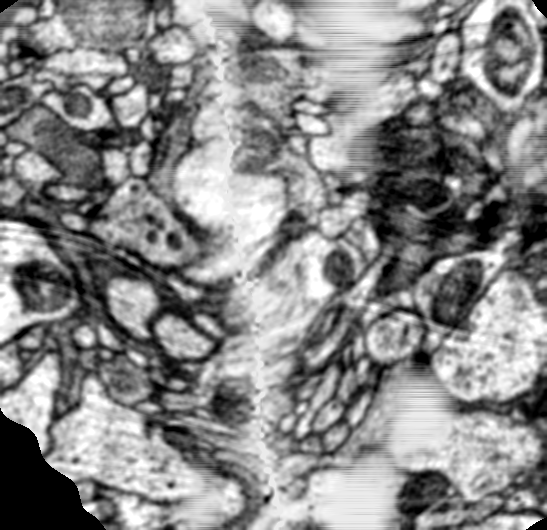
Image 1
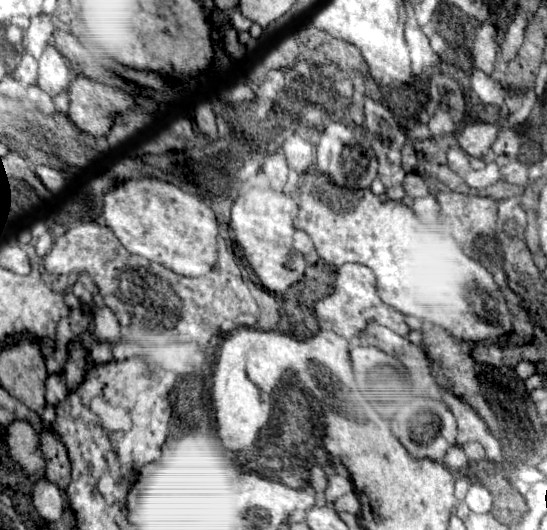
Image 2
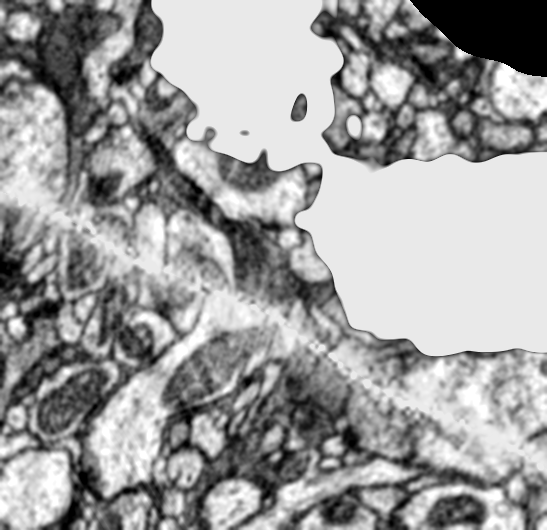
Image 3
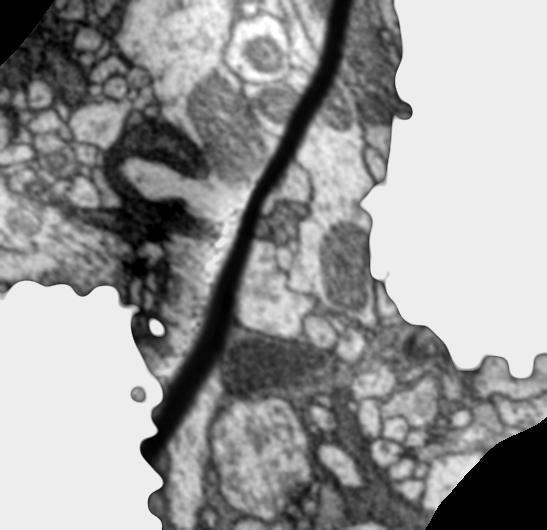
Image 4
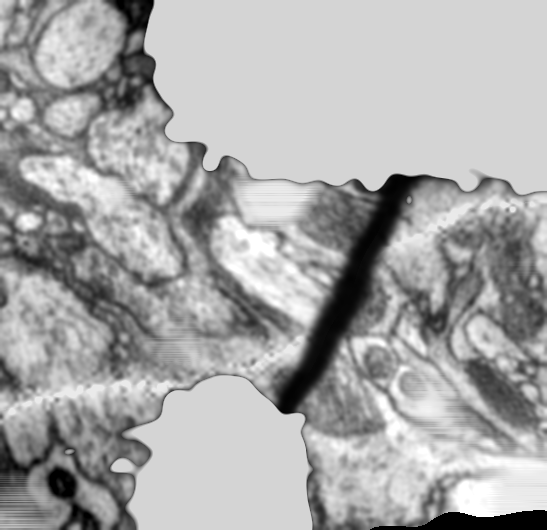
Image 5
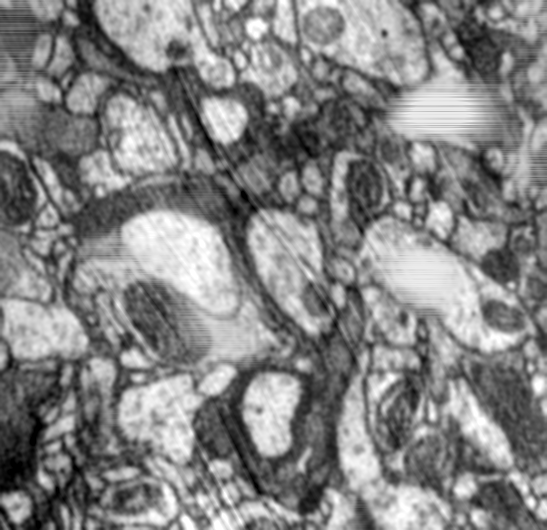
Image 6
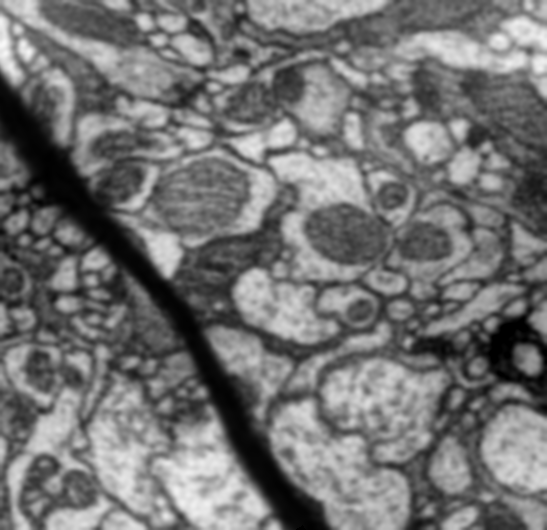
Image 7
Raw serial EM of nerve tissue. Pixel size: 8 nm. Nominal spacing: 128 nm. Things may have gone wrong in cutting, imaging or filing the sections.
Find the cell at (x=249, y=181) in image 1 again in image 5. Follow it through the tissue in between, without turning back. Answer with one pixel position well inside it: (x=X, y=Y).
(x=138, y=237)

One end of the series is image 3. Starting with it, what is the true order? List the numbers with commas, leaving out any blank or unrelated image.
3, 7, 5, 4, 2, 6, 1

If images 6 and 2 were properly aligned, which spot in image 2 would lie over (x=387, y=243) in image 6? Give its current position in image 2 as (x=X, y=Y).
(x=370, y=229)

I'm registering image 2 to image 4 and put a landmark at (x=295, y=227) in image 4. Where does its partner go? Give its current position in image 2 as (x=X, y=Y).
(x=320, y=253)

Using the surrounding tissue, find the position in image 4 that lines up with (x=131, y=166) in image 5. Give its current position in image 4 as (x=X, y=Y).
(x=247, y=451)

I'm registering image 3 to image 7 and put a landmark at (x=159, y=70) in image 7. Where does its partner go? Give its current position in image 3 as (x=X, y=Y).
(x=35, y=322)

